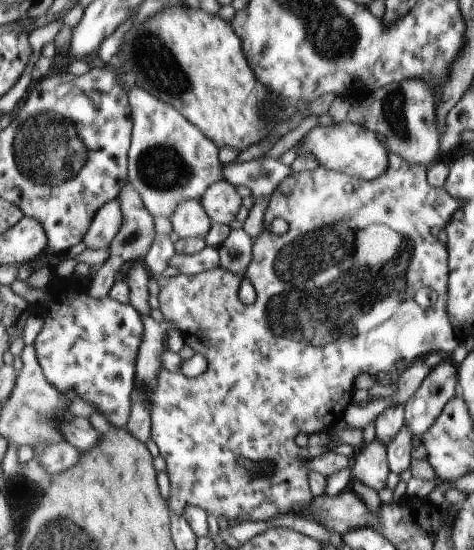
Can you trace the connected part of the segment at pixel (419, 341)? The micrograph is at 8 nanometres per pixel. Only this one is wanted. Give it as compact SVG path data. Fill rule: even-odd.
M388 152L387 154L388 167L386 167L386 171L370 180L350 177L349 174L326 169L322 165L317 165L312 171L291 173L285 178L280 187L276 189L276 193L271 195L272 201L266 212L265 219L267 224L271 224L276 217L281 217L287 221L288 230L282 236L278 236L274 235L267 226L266 231L260 237L253 239L252 263L248 265L248 271L246 271L244 277L240 277L238 273L226 271L219 264L216 269L206 270L204 273L198 273L198 275L188 275L180 272L174 277L161 276L159 278L160 293L158 302L160 305L159 310L162 311L164 319L172 321L182 333L185 345L192 347L195 352L203 353L207 361L207 370L194 378L183 376L178 372L171 371L168 366L165 367L160 371L158 387L151 395L151 439L157 444L160 456L167 461L166 469L172 488L172 495L167 501L173 515L182 516L186 507L193 505L205 509L208 513L222 515L229 519L232 524L241 521L270 522L271 518L278 517L278 515L287 515L288 513L310 519L310 501L313 500L310 469L305 466L306 459L300 457L300 447L296 445L294 439L300 432L309 436L313 433L328 431L328 427L310 427L310 409L314 411L314 405L318 405L316 409L318 409L318 413L322 413L322 417L326 417L324 421L338 419L338 417L342 417L342 411L352 401L350 399L352 397L352 387L356 383L354 377L361 374L374 376L380 371L396 375L397 372L407 368L416 359L425 358L428 354L435 352L441 355L451 353L454 347L458 345L446 313L446 248L445 245L438 242L436 236L430 234L432 227L441 229L446 225L446 221L458 209L458 201L456 201L455 197L450 197L443 187L435 188L428 185L425 177L427 169L424 166L410 165L404 159L394 155L394 153ZM356 267L358 269L370 269L372 267L372 278L364 278L363 281L360 281ZM242 279L248 279L255 290L256 299L252 304L244 304L238 297ZM314 283L318 283L318 287L324 287L324 291L323 288L318 288L314 291L312 289ZM420 289L432 289L436 293L437 298L434 305L423 309L415 304L413 300L414 293L420 291ZM242 459L250 459L252 463L268 461L268 463L274 465L276 471L272 475L262 475L262 477L254 475L240 463Z

